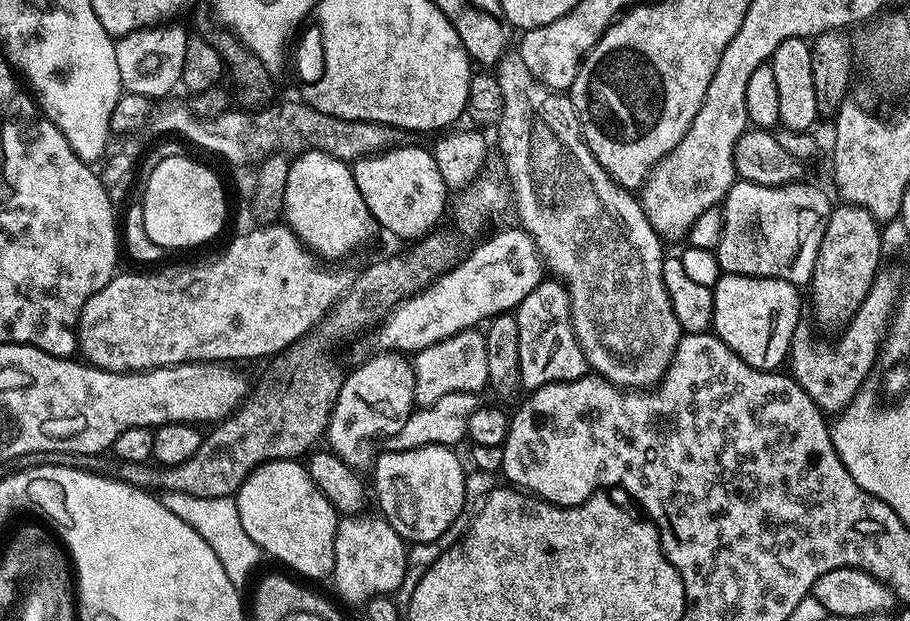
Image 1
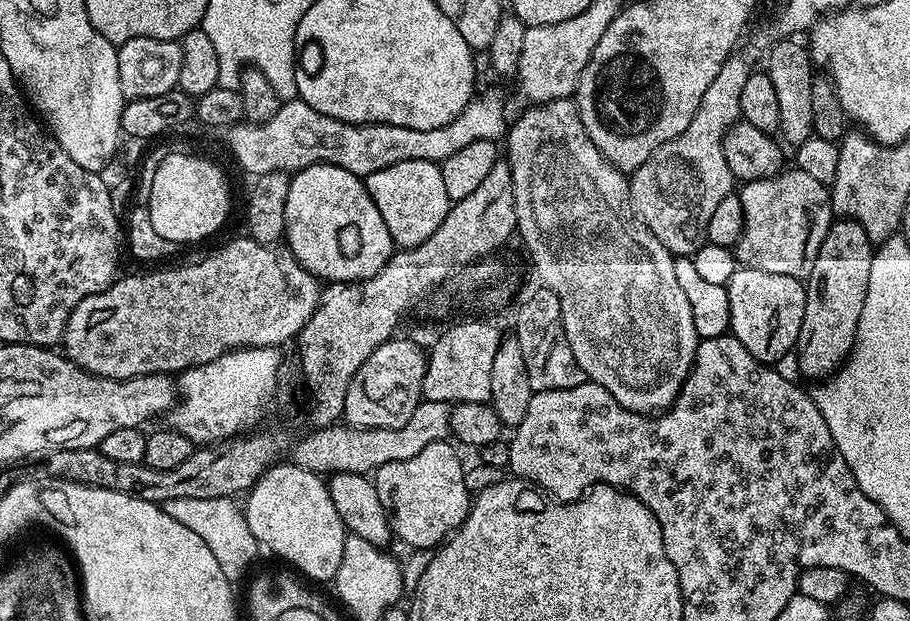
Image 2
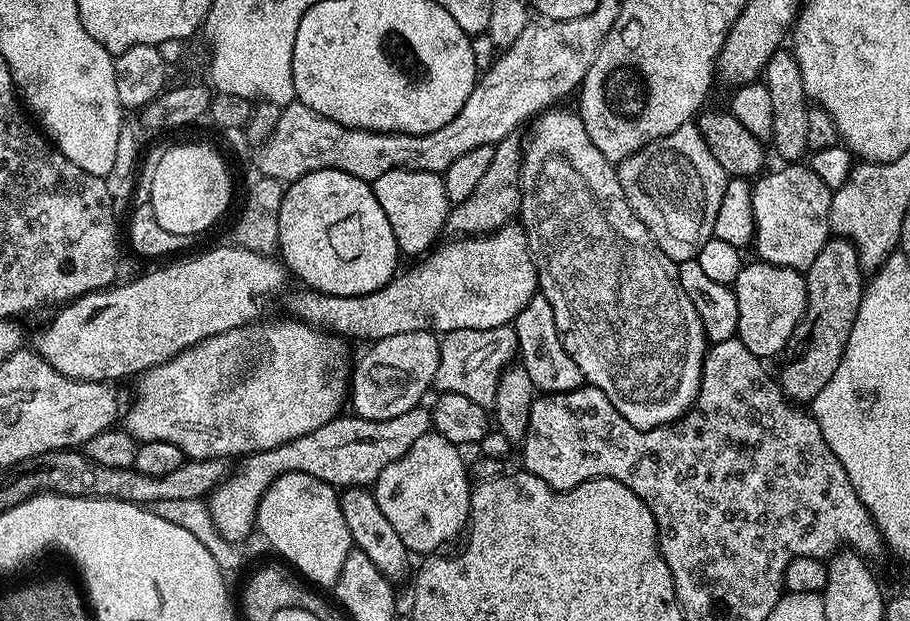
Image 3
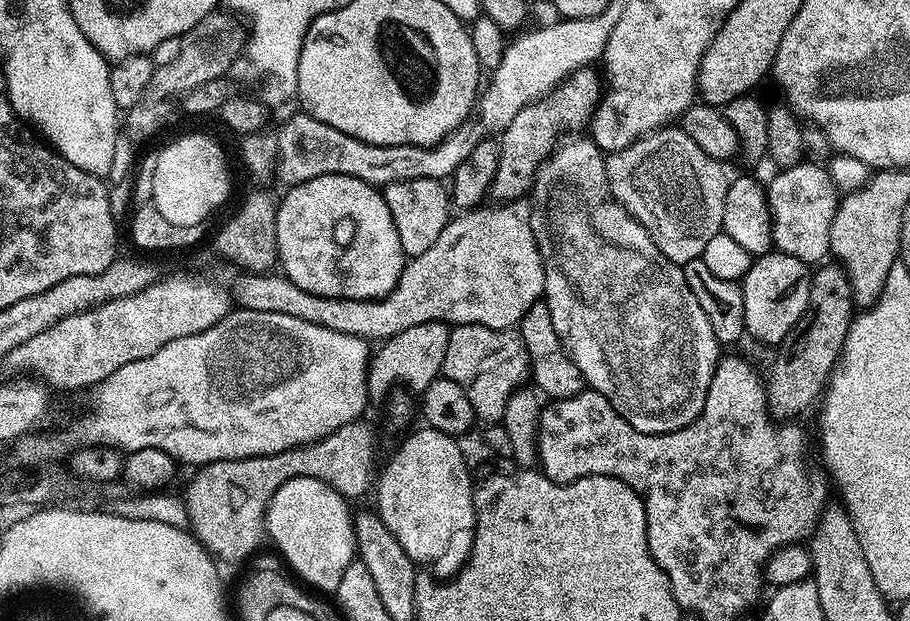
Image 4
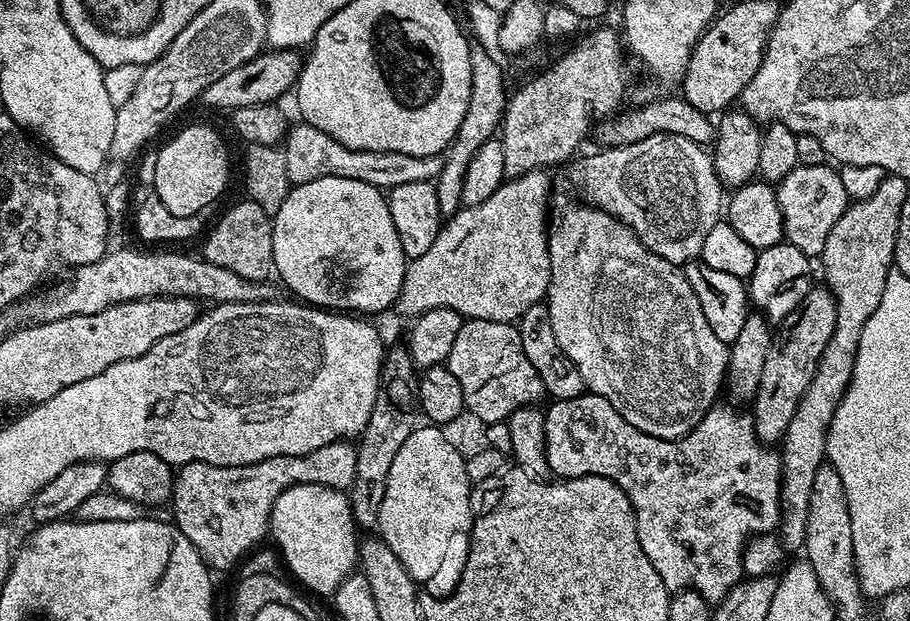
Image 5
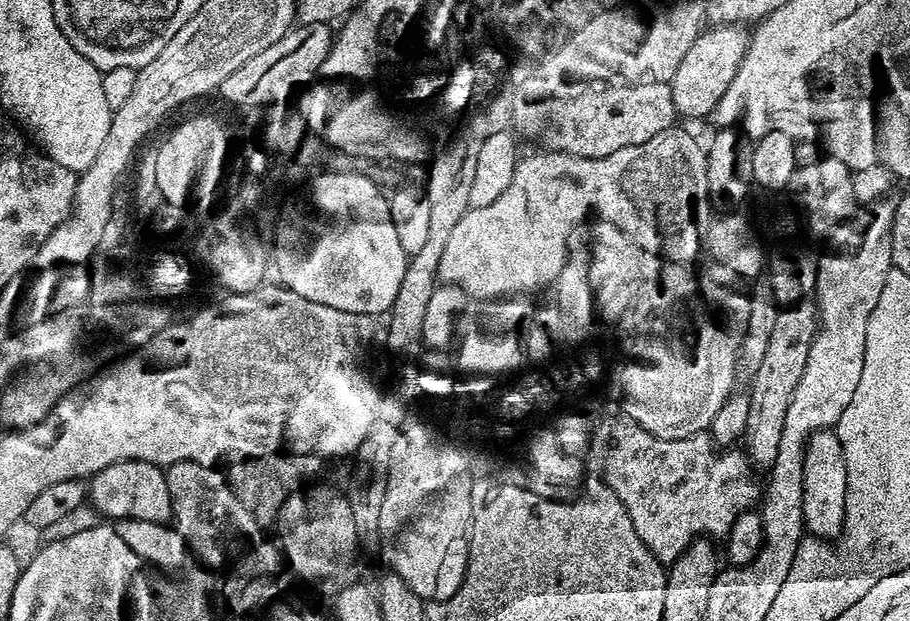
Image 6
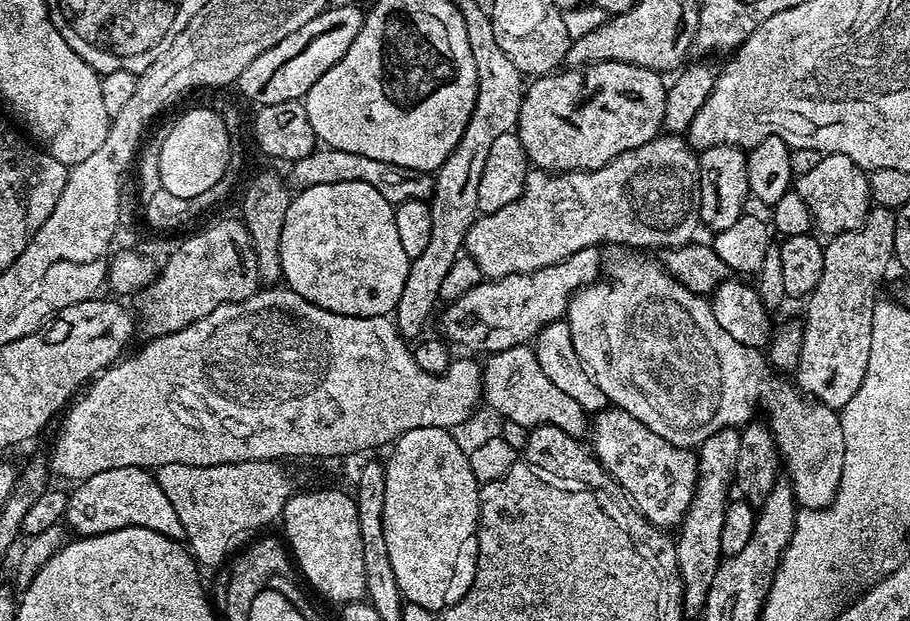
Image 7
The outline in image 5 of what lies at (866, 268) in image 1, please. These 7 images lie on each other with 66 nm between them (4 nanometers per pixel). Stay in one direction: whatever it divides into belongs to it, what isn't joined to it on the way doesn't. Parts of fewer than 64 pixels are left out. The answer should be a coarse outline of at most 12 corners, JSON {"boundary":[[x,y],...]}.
{"boundary":[[816,286],[772,337],[750,400],[754,435],[783,437],[834,334]]}

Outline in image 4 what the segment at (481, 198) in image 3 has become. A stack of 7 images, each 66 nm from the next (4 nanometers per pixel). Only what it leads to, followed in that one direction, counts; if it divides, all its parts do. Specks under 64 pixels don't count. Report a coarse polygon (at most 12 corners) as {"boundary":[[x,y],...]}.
{"boundary":[[580,68],[499,133],[490,196],[521,199],[556,141],[602,95]]}

